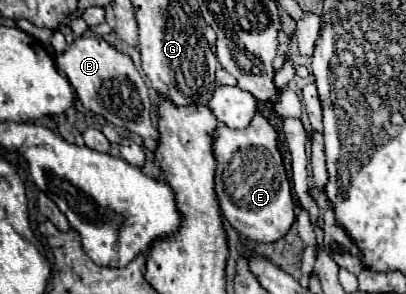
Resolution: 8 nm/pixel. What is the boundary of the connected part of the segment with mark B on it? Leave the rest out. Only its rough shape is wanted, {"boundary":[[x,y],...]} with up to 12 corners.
{"boundary":[[82,36],[56,56],[86,108],[142,138],[148,88],[128,54]]}

